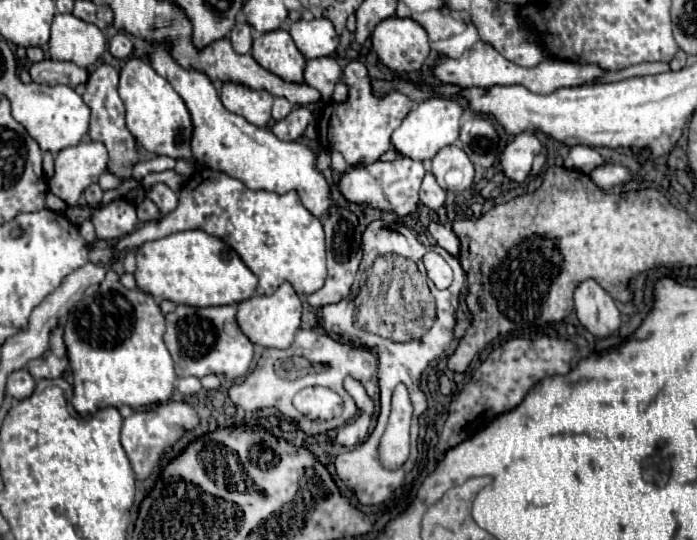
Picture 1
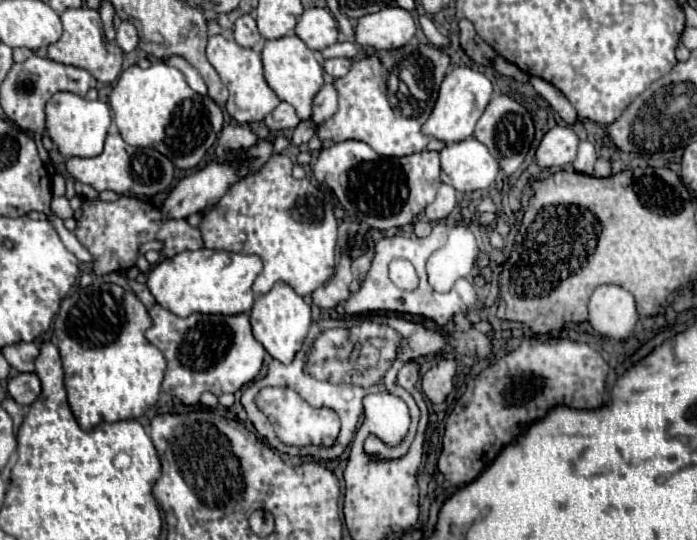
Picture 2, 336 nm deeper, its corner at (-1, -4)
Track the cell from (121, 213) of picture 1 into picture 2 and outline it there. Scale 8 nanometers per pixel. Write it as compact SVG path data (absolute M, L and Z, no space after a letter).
M120 197L116 201L90 201L82 203L82 217L76 223L74 235L92 255L92 271L96 275L108 275L112 271L126 271L136 265L140 245L148 241L162 243L162 257L174 257L188 249L202 249L200 227L192 227L186 219L170 219L150 201L136 197Z

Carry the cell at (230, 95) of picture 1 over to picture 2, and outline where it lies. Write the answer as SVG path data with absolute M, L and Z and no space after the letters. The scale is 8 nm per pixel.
M208 19L208 47L206 47L206 57L212 63L212 67L218 71L222 83L228 87L230 97L226 101L226 111L232 119L236 119L240 125L244 123L256 123L262 121L268 113L272 113L280 99L278 95L270 89L270 85L264 79L264 69L262 69L262 57L254 49L244 49L240 47L234 37L232 29L220 27L214 19Z

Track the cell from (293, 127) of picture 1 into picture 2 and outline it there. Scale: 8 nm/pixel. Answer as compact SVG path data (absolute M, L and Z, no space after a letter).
M324 85L318 95L314 97L314 107L312 107L312 121L316 125L320 125L322 121L330 119L338 109L338 93L334 89L334 85Z

